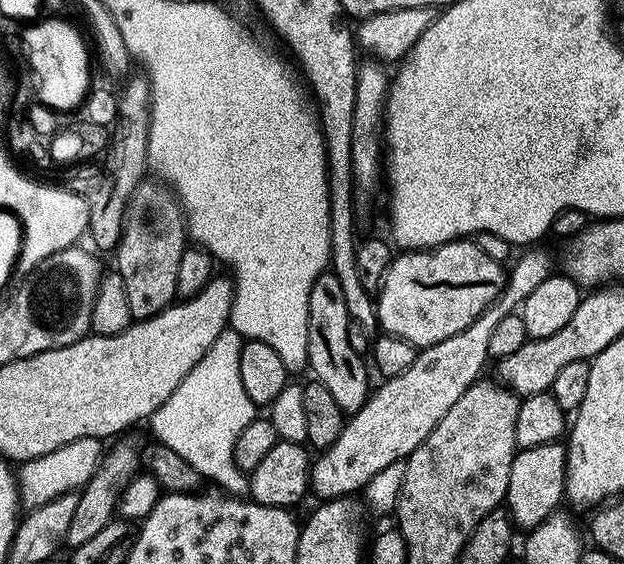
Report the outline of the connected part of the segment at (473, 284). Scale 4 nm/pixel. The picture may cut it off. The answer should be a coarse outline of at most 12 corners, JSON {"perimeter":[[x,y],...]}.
{"perimeter":[[473,240],[398,253],[380,329],[418,348],[463,332],[506,267]]}

